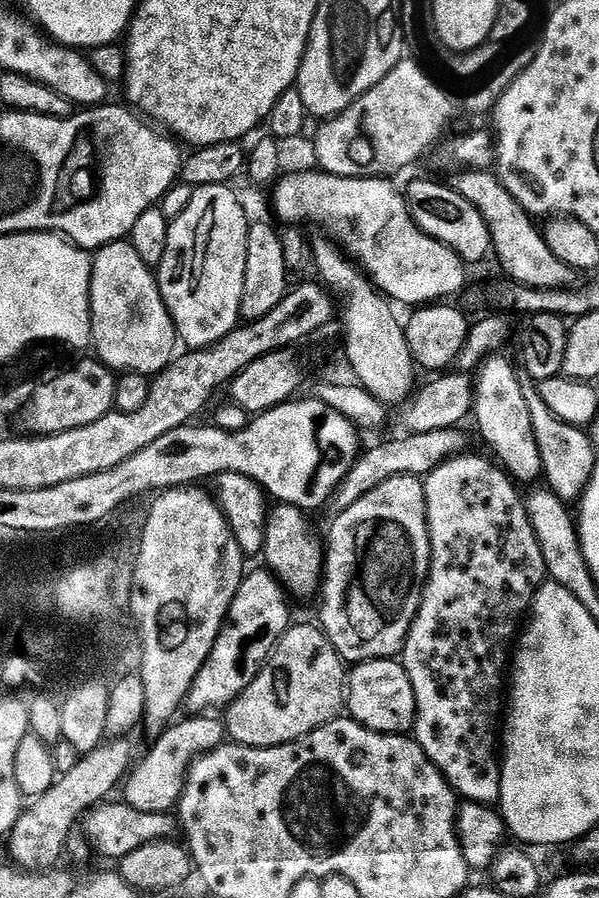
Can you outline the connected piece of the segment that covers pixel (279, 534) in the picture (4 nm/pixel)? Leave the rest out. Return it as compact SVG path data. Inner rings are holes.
M277 503L268 517L268 530L264 537L263 559L268 559L267 567L278 577L281 584L293 597L313 596L319 593L324 579L326 548L312 533L308 520L301 509L292 504Z

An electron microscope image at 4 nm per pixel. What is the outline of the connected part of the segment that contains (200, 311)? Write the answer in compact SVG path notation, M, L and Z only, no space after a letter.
M188 212L174 217L184 220L184 240L188 243L188 252L184 252L180 243L180 224L172 220L168 226L166 238L166 254L158 266L158 283L164 304L172 315L172 323L176 326L179 343L185 349L201 350L216 346L226 339L241 323L240 307L243 302L243 286L246 282L247 236L249 223L246 214L243 216L216 216L216 224L208 224L208 228L216 228L216 244L236 244L236 252L228 248L228 252L220 252L220 260L216 264L192 264L192 224L188 224Z

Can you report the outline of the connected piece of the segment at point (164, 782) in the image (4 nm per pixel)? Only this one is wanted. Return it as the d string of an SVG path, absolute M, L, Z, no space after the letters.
M196 714L188 719L192 720L184 720L181 724L176 722L165 727L161 731L165 732L157 738L152 749L144 757L139 757L140 765L138 760L123 781L123 803L143 812L171 813L177 807L193 762L226 740L225 725L217 717L216 721L212 714Z

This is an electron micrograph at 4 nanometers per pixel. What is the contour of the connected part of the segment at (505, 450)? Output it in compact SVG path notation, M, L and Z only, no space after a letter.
M493 354L480 365L474 376L475 385L475 405L474 419L480 427L480 436L492 447L491 455L502 465L505 472L512 477L513 481L521 485L528 484L531 480L540 480L544 474L542 458L538 450L538 442L534 438L534 422L530 422L530 406L528 396L524 388L520 385L520 380L516 377L516 372L512 369L510 361L504 354Z

